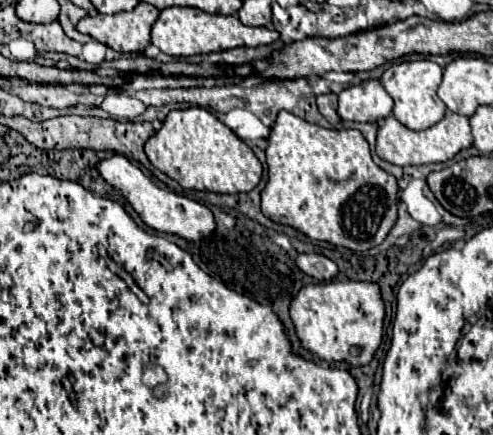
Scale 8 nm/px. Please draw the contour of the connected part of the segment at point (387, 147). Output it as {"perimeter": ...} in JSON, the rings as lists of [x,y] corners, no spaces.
{"perimeter":[[[447,111],[437,125],[425,131],[411,131],[393,115],[389,115],[381,121],[377,131],[377,155],[393,165],[427,165],[427,163],[451,161],[461,149],[471,147],[471,143],[473,137],[471,137],[469,119],[463,115],[455,115],[453,111]]]}

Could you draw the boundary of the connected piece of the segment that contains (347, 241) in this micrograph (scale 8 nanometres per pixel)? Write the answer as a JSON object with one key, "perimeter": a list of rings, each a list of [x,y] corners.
{"perimeter":[[[289,111],[277,115],[267,147],[269,179],[261,191],[261,211],[275,223],[291,225],[317,241],[329,241],[353,251],[367,251],[385,241],[397,219],[397,179],[371,159],[369,145],[357,129],[323,129]]]}

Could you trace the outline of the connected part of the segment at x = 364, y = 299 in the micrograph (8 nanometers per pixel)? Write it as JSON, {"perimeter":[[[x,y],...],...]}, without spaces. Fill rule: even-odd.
{"perimeter":[[[327,281],[303,287],[291,303],[291,319],[305,349],[325,361],[347,361],[349,365],[367,365],[383,337],[385,303],[381,289],[371,281]],[[303,302],[316,304],[316,309],[303,309]]]}

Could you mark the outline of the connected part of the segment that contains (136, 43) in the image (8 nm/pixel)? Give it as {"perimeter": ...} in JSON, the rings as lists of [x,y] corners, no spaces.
{"perimeter":[[[139,3],[129,13],[83,17],[77,23],[79,33],[91,35],[95,41],[111,47],[119,53],[141,53],[149,45],[151,25],[155,23],[159,9],[149,3]]]}

